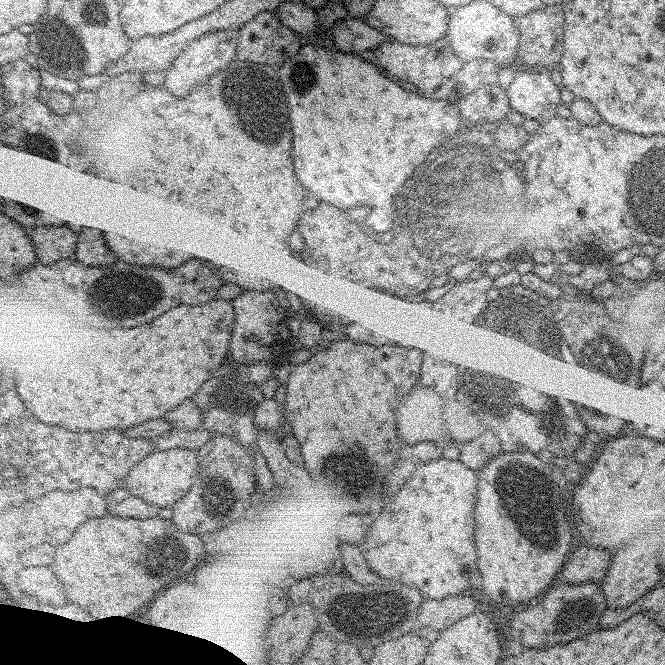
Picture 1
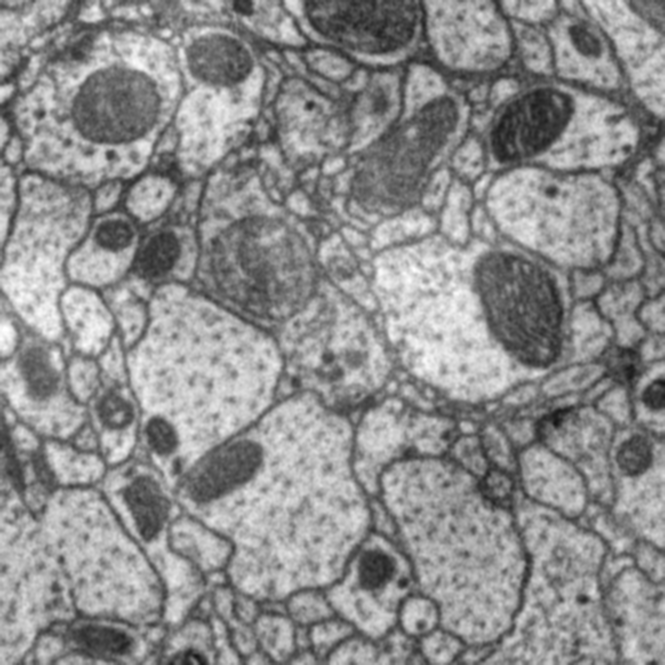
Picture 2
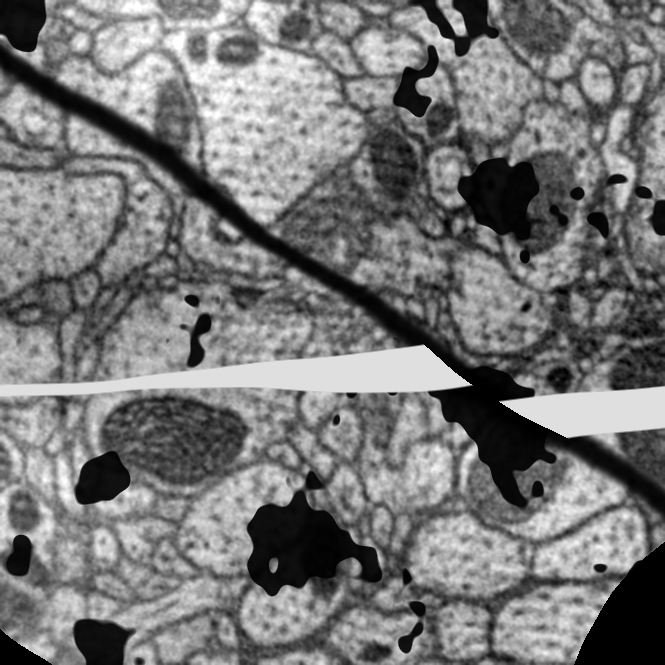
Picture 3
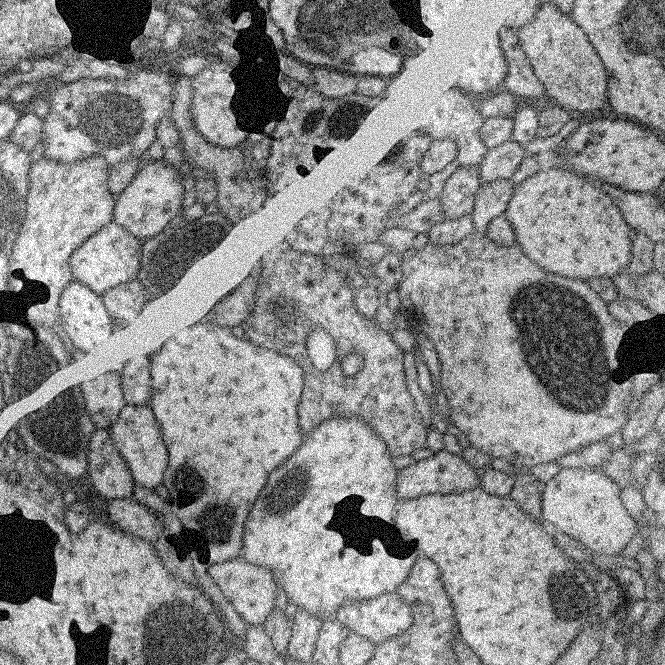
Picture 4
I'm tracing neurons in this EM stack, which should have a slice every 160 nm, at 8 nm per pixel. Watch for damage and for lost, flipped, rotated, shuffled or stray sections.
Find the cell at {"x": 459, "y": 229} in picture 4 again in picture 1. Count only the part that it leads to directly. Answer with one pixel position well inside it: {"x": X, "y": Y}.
{"x": 455, "y": 311}

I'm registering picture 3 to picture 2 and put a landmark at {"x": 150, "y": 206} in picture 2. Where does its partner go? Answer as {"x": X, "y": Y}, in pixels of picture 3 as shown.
{"x": 439, "y": 162}

